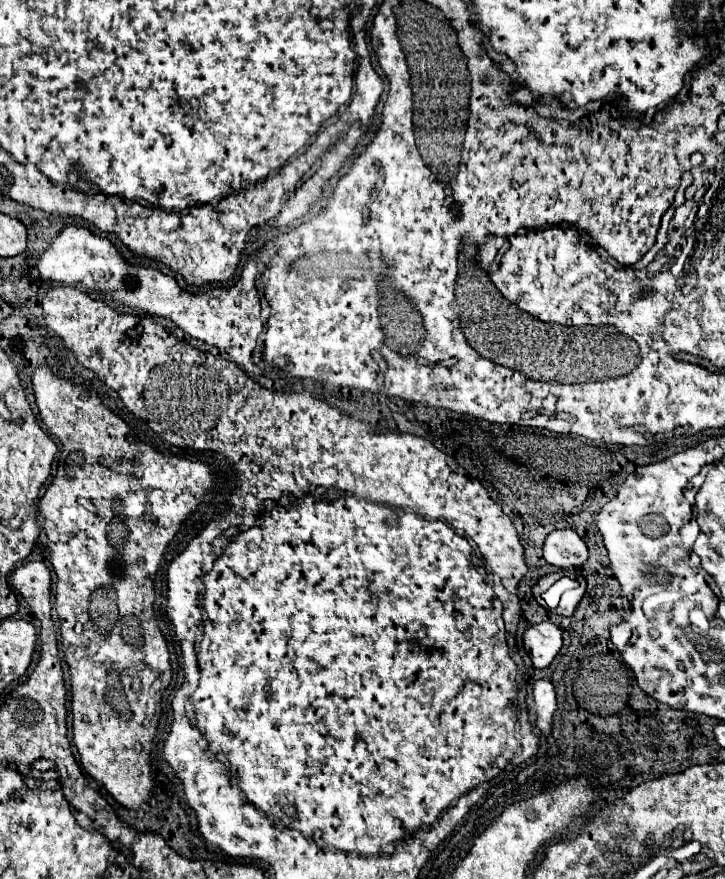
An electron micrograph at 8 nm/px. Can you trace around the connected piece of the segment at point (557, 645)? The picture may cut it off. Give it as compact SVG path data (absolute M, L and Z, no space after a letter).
M554 622L532 624L532 626L526 628L526 632L522 636L522 644L530 652L530 658L532 658L532 662L534 662L536 668L548 668L548 664L554 660L554 656L562 648L562 630Z

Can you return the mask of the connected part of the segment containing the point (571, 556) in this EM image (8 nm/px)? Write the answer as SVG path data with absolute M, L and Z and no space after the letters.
M570 528L552 530L544 540L544 560L556 568L578 568L588 558L584 540Z

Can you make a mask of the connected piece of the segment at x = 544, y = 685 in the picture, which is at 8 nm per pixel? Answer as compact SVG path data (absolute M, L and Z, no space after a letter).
M536 680L532 684L534 692L534 712L536 712L536 728L542 736L550 736L552 716L556 712L556 692L550 680Z

